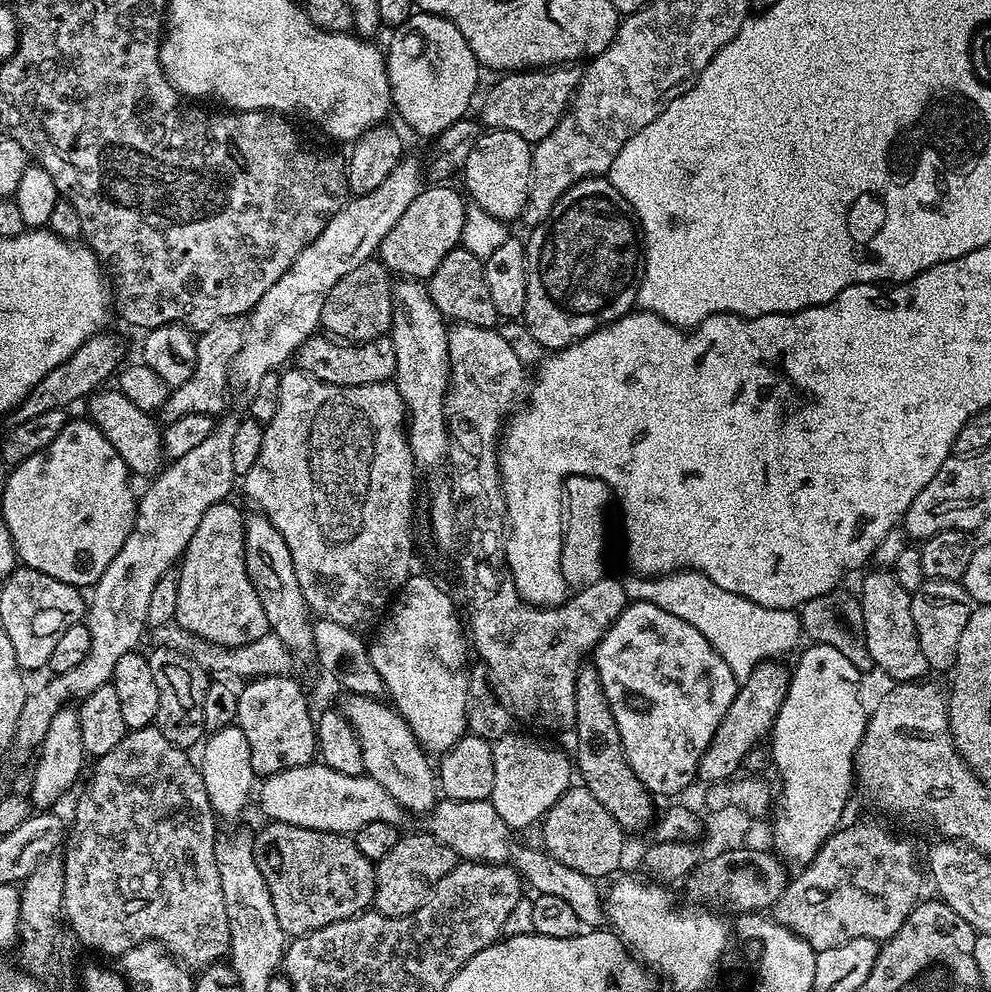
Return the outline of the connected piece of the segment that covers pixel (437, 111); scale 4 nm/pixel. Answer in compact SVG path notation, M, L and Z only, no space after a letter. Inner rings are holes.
M417 11L402 26L391 33L392 41L386 47L388 81L392 91L395 115L400 115L420 136L439 137L451 124L465 119L469 115L472 95L476 92L476 83L480 80L482 69L474 58L474 50L466 46L466 38L449 20L442 16L431 16L429 12Z

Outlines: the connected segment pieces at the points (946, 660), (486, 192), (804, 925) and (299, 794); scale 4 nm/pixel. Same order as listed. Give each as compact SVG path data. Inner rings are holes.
M925 579L924 584L912 593L912 613L918 646L922 646L922 654L926 654L926 662L933 673L947 673L955 665L958 638L962 638L962 630L966 630L966 622L972 610L968 591L960 580Z
M505 128L488 130L481 134L462 169L463 191L467 199L495 220L519 221L523 217L530 190L532 149L533 145L522 138L522 134L514 134Z
M876 820L847 824L837 828L816 851L815 858L803 865L797 871L800 872L797 876L795 873L789 879L788 885L770 909L776 923L785 924L817 953L842 946L854 938L870 938L877 942L890 939L921 899L920 868L916 865L916 852L911 842L883 828Z
M313 762L311 764L299 764L297 768L283 768L281 772L273 772L272 775L263 777L261 786L258 788L258 796L260 792L260 808L262 811L268 815L267 819L269 821L278 823L278 824L289 824L290 826L302 826L303 828L309 828L310 830L322 830L323 832L339 832L341 834L354 834L360 829L362 826L366 826L370 822L390 822L394 825L399 825L400 815L402 815L402 809L397 804L396 800L390 796L374 780L374 778L363 775L363 776L351 776L350 774L338 774L338 770L330 770L330 766L326 766L322 762Z

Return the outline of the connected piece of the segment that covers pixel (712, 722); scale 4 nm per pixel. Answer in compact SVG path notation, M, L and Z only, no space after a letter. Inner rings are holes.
M633 600L625 603L622 614L612 623L610 630L606 630L606 634L596 645L594 663L602 678L602 690L606 690L606 698L610 702L614 722L618 726L620 744L624 748L626 762L632 767L634 774L642 782L642 786L646 786L653 797L678 795L691 780L697 779L698 762L702 758L706 746L710 746L710 738L714 738L714 730L718 730L718 722L722 722L726 710L730 710L730 702L734 702L738 681L730 670L730 666L726 666L722 654L718 654L718 650L714 650L714 646L710 646L710 642L706 642L706 638L702 638L702 634L698 634L698 630L694 630L694 626L690 626L690 622L682 622L682 618L674 618L674 614L666 614L666 610L662 610L662 606L654 606L645 600Z

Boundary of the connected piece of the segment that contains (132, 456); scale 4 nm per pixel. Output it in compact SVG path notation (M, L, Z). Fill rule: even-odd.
M115 387L107 388L97 390L87 397L87 419L96 424L98 430L102 430L102 434L106 434L106 442L110 442L110 446L118 450L129 473L136 475L137 472L140 476L148 476L147 478L155 477L166 460L164 450L160 446L161 425L156 425L152 421L155 419L149 413L138 410L138 406L134 406L134 402L126 398L126 394L122 394Z

